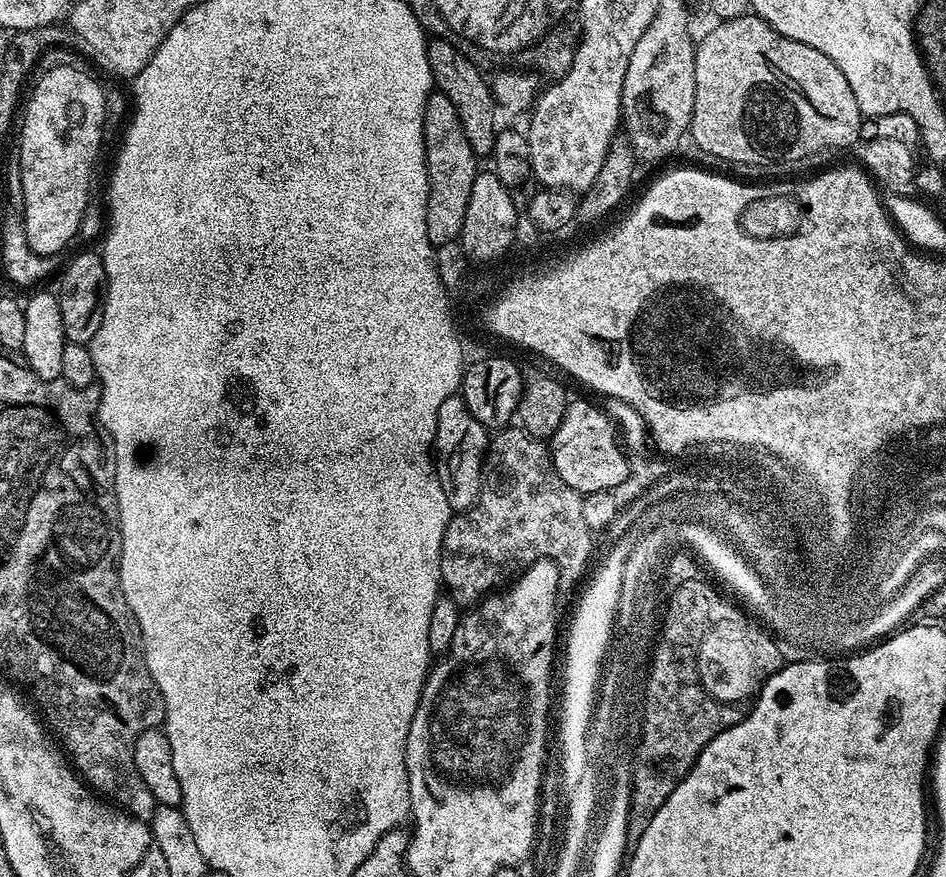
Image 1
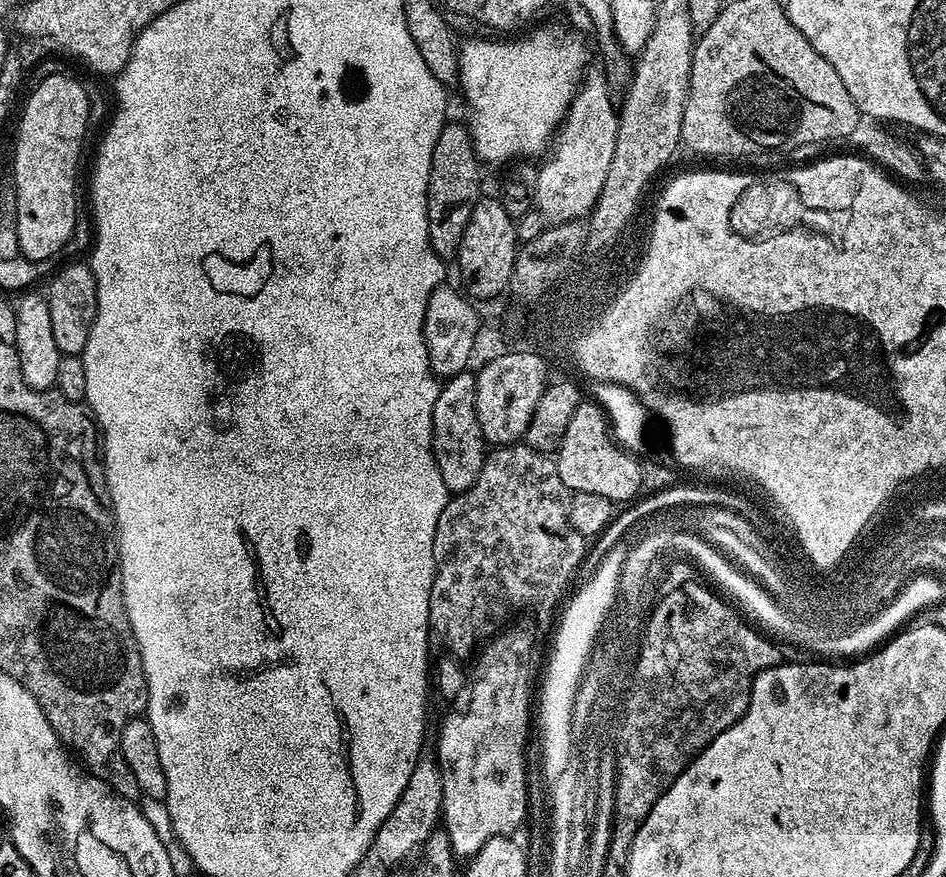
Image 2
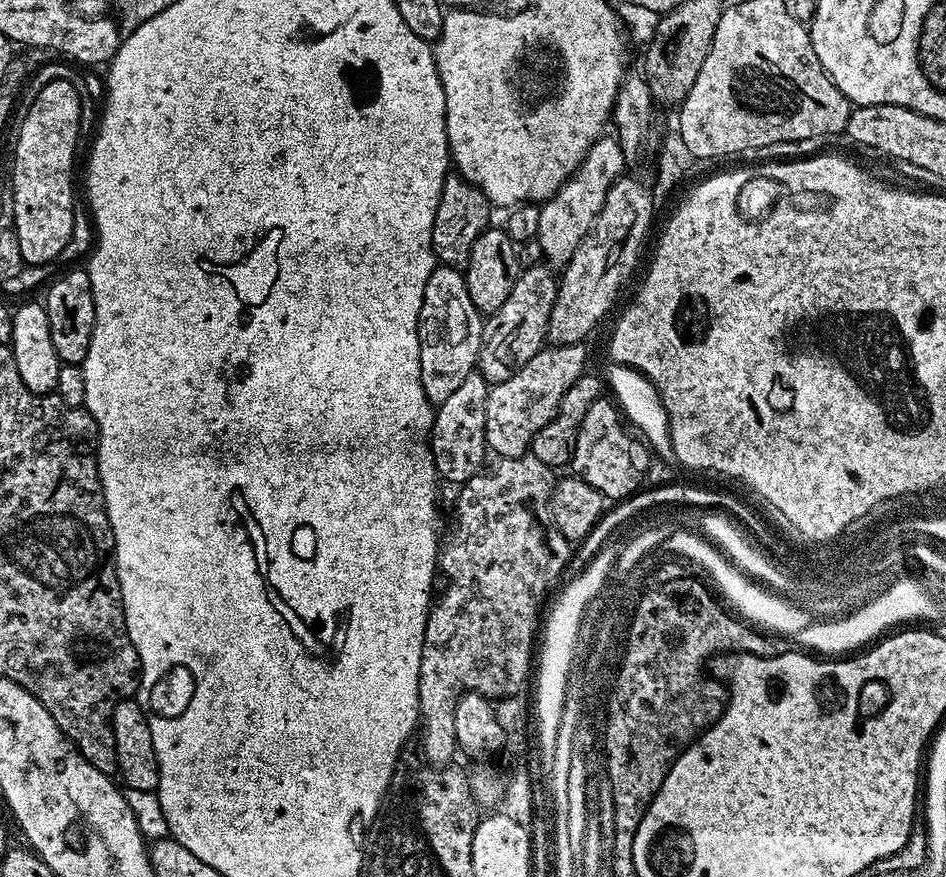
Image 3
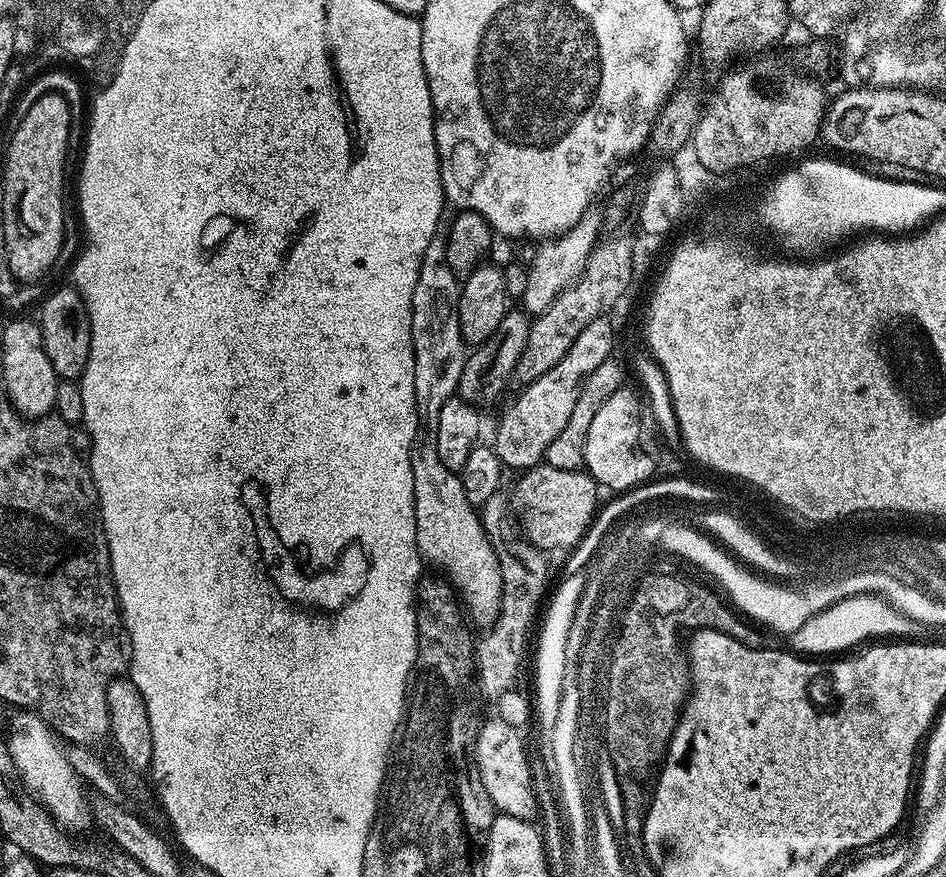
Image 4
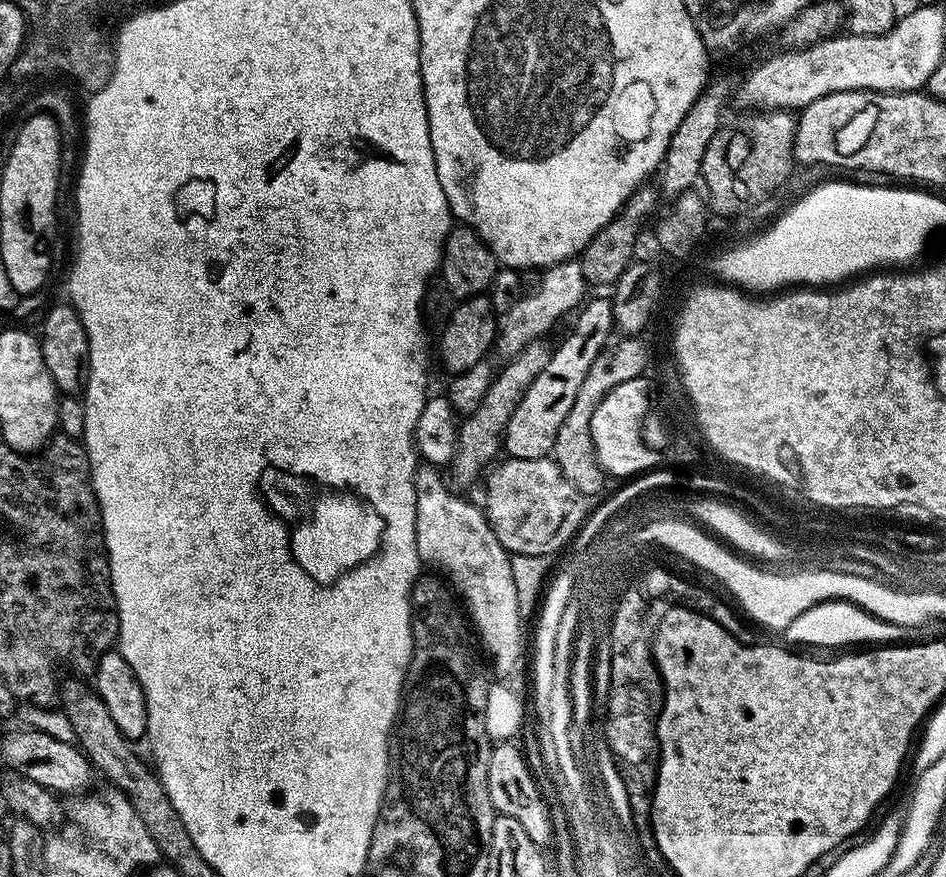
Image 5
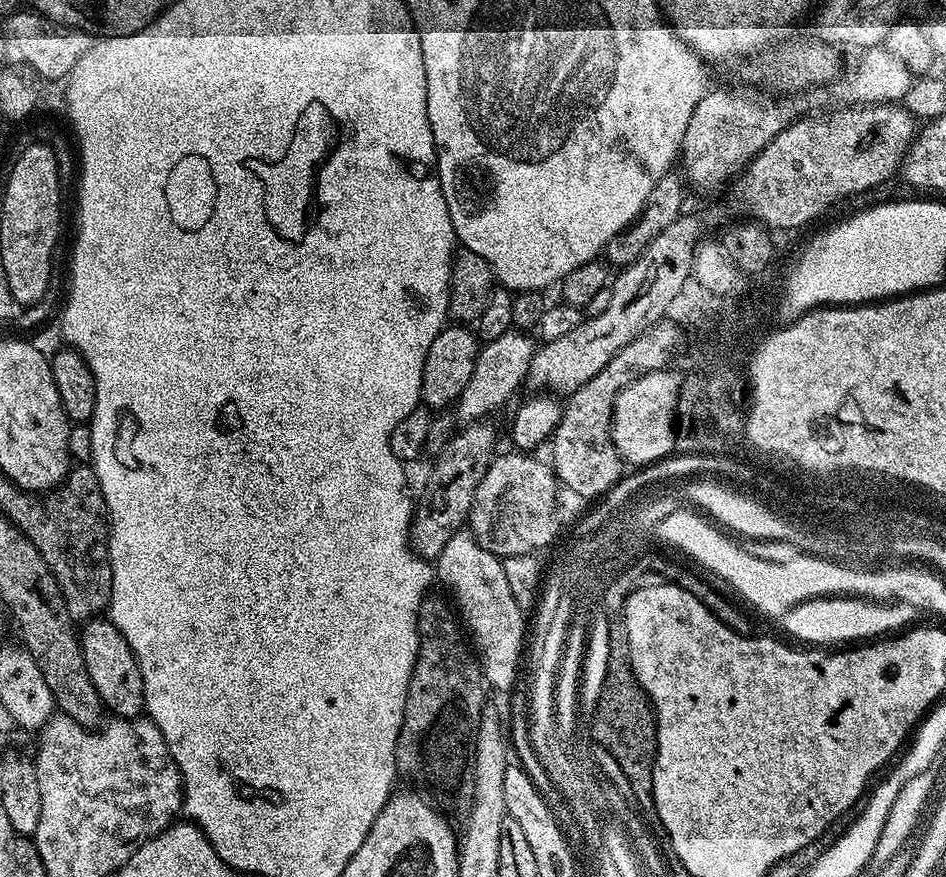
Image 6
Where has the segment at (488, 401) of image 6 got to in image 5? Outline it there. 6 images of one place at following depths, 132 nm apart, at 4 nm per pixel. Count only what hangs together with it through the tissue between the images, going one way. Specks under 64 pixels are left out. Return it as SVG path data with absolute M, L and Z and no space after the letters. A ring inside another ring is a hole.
M564 261L545 269L542 272L540 288L531 294L525 295L524 299L518 301L516 305L510 306L510 310L503 313L496 334L495 355L511 358L517 356L530 342L545 339L549 335L547 332L568 311L571 313L581 307L585 299L585 290L588 290L588 283L582 274L579 261Z

